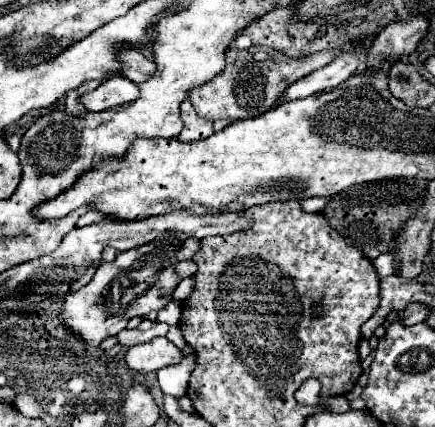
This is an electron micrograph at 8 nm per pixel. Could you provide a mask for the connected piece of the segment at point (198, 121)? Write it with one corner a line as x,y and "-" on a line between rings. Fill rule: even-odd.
184,101
180,105
180,113
182,113
182,121
184,121
184,129
178,135
180,141
198,141
198,139
206,139
208,135
214,133
212,121
198,117
198,113
190,105
190,101

